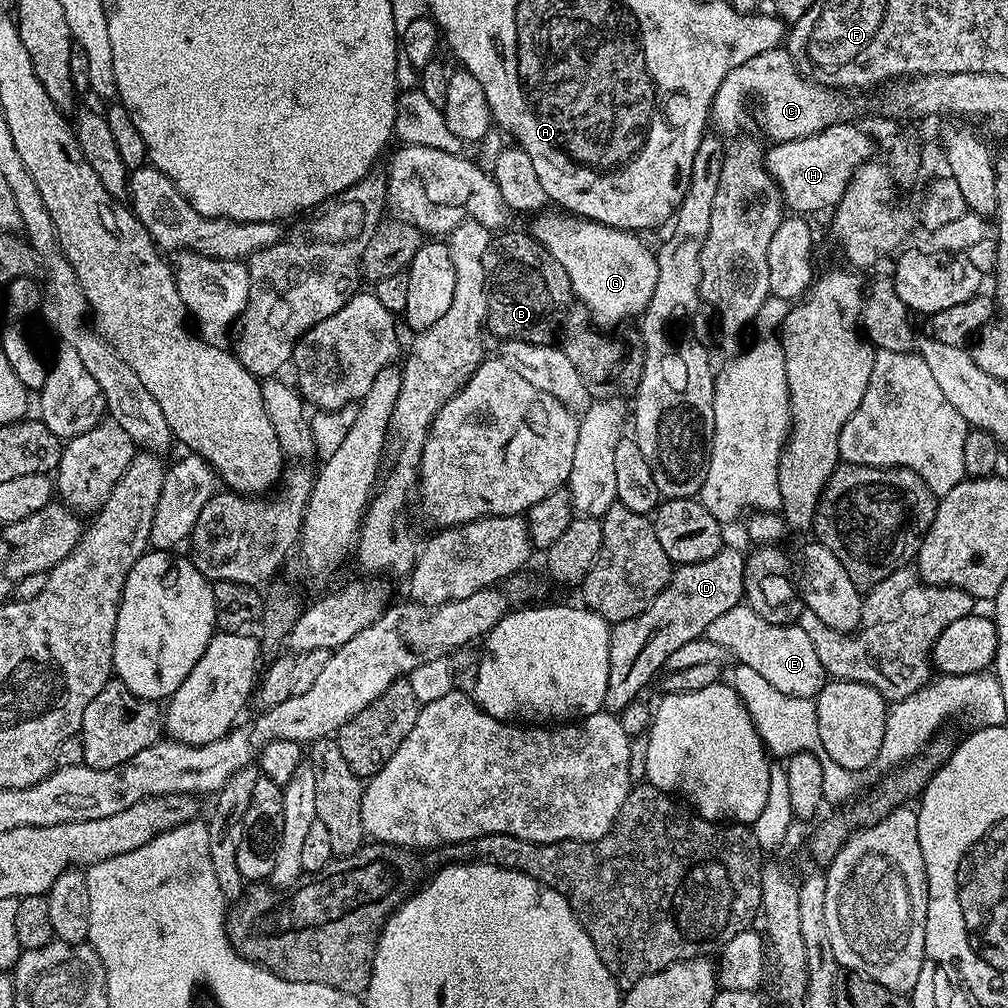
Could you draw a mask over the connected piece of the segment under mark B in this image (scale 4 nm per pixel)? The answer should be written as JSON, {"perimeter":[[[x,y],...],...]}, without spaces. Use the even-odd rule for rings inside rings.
{"perimeter":[[[509,230],[501,231],[499,234],[493,235],[490,246],[486,250],[484,255],[484,269],[486,270],[486,298],[488,299],[488,322],[486,325],[487,331],[492,332],[498,336],[501,341],[505,340],[521,340],[522,342],[534,343],[534,344],[552,344],[557,339],[560,331],[561,324],[564,320],[564,316],[567,314],[568,309],[574,304],[573,297],[569,295],[572,292],[572,283],[570,278],[566,274],[566,270],[562,270],[562,262],[558,262],[558,258],[554,258],[554,254],[550,254],[550,250],[546,250],[539,242],[536,241],[536,237],[524,232],[508,232]]]}

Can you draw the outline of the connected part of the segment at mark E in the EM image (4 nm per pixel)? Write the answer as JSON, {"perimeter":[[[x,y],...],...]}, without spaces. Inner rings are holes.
{"perimeter":[[[742,602],[726,614],[721,614],[710,622],[706,633],[710,642],[718,642],[725,653],[732,652],[739,663],[750,666],[756,673],[762,674],[771,686],[784,694],[794,695],[798,698],[814,698],[826,683],[826,673],[822,662],[818,662],[818,653],[810,643],[806,630],[800,628],[799,623],[771,624],[766,622],[754,610]]]}

